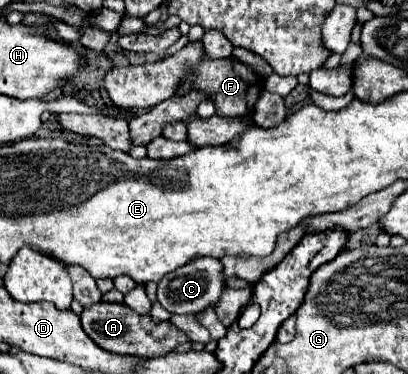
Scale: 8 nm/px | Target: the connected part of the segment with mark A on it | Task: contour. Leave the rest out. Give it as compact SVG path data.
M97 303L83 307L83 313L79 315L81 325L85 333L101 347L107 349L109 353L119 353L119 355L133 355L133 357L159 357L167 355L173 351L177 345L187 343L187 335L169 321L163 323L153 323L149 315L137 315L133 309L129 309L123 303Z

